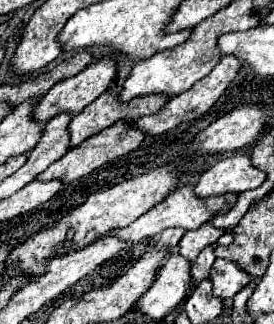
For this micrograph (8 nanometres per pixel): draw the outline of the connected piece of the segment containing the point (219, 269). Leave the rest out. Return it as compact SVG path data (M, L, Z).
M216 259L210 269L210 281L214 283L214 297L232 299L250 281L250 275L234 261Z

